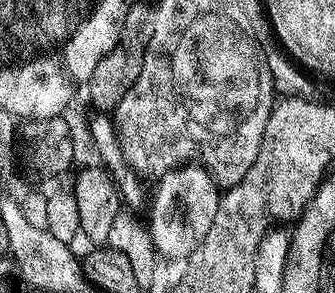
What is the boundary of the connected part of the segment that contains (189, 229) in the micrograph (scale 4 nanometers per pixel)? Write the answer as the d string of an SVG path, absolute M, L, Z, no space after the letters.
M187 164L169 170L157 179L158 191L153 191L154 208L150 214L148 232L155 249L166 258L185 260L200 248L212 220L216 220L220 187L213 174L201 164Z

